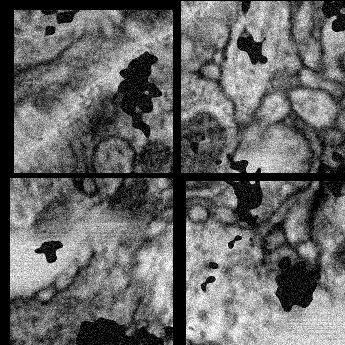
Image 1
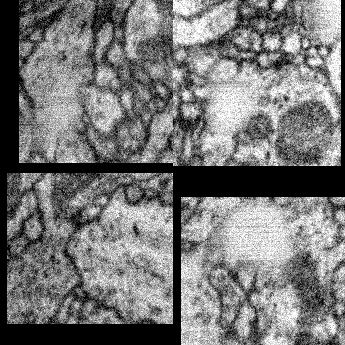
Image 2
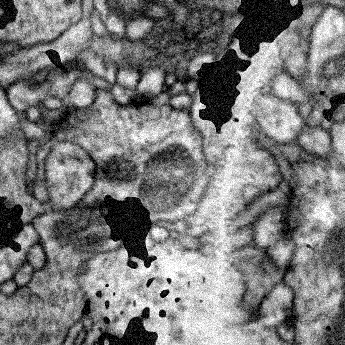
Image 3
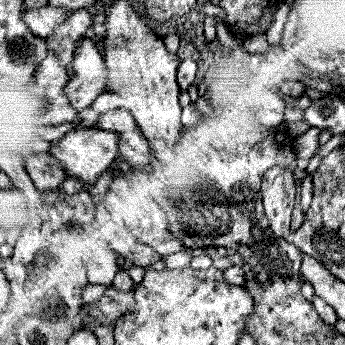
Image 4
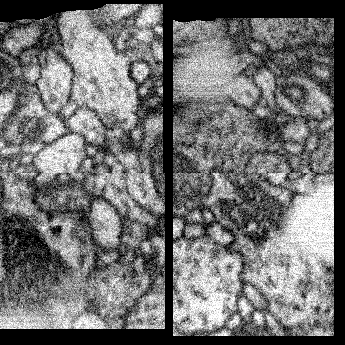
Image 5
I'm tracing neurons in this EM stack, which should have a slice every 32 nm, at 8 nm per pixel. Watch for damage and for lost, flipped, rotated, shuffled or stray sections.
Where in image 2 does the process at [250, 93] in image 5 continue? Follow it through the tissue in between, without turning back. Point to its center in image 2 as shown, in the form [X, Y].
[226, 69]

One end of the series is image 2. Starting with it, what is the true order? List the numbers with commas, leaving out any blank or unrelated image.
2, 3, 1, 4, 5

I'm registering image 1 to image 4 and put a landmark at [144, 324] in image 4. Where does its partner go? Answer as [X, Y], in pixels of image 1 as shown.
[250, 286]

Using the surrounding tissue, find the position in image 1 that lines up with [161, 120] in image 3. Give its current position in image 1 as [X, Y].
[190, 87]

